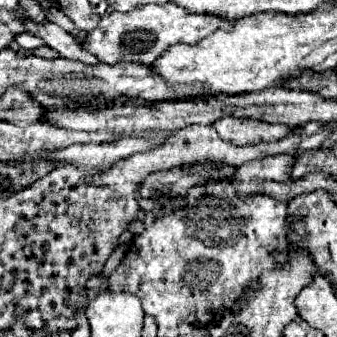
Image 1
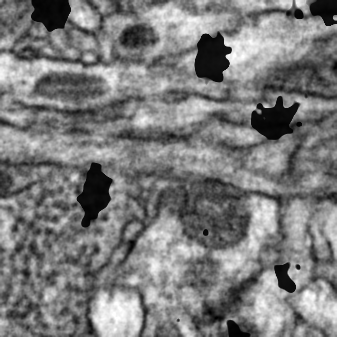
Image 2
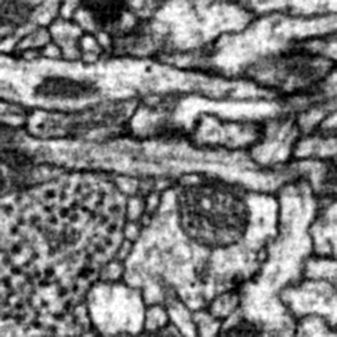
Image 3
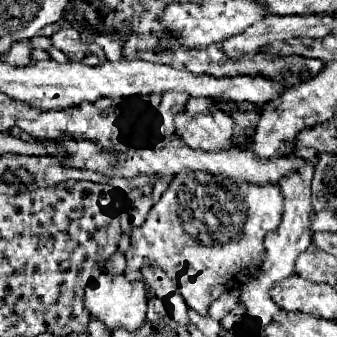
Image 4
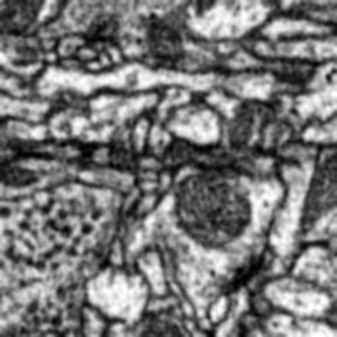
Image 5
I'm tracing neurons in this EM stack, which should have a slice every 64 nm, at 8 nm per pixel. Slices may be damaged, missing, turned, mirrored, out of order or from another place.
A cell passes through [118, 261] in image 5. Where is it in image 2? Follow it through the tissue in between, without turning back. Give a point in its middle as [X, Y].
[104, 278]

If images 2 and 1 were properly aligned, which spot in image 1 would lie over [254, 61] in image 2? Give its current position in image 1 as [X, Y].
[254, 61]

